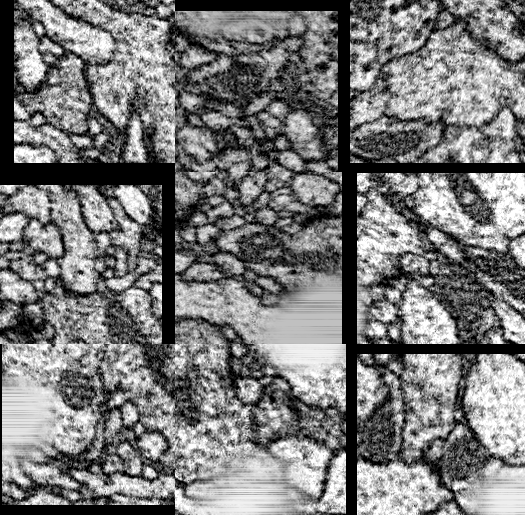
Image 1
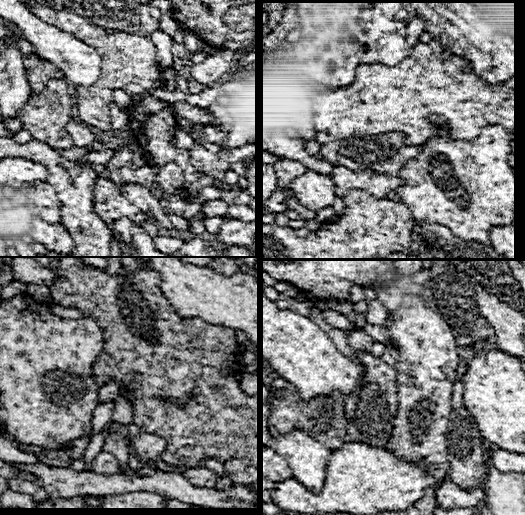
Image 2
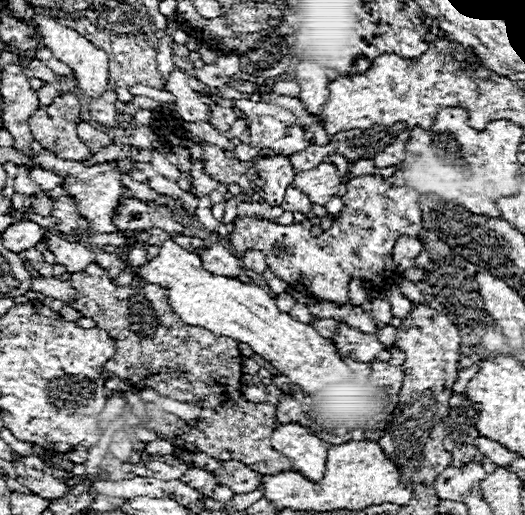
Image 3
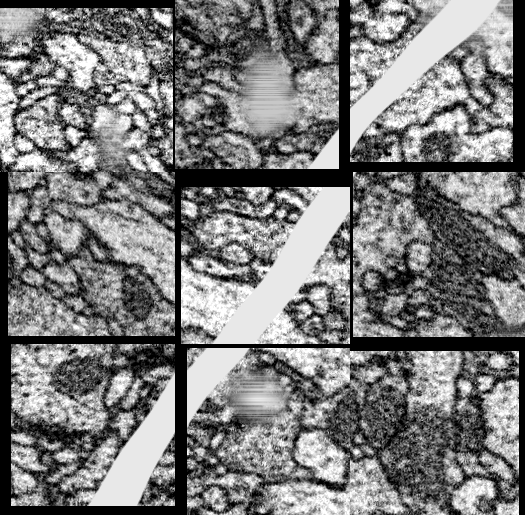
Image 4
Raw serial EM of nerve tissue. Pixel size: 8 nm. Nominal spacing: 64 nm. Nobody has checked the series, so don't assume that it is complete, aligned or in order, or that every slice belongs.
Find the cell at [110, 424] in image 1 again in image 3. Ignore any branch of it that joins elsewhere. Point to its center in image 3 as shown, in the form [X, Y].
[115, 407]

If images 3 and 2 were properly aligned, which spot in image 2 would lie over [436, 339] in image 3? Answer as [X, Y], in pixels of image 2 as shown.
[432, 338]

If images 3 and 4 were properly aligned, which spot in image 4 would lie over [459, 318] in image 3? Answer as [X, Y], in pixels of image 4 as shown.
[473, 324]

